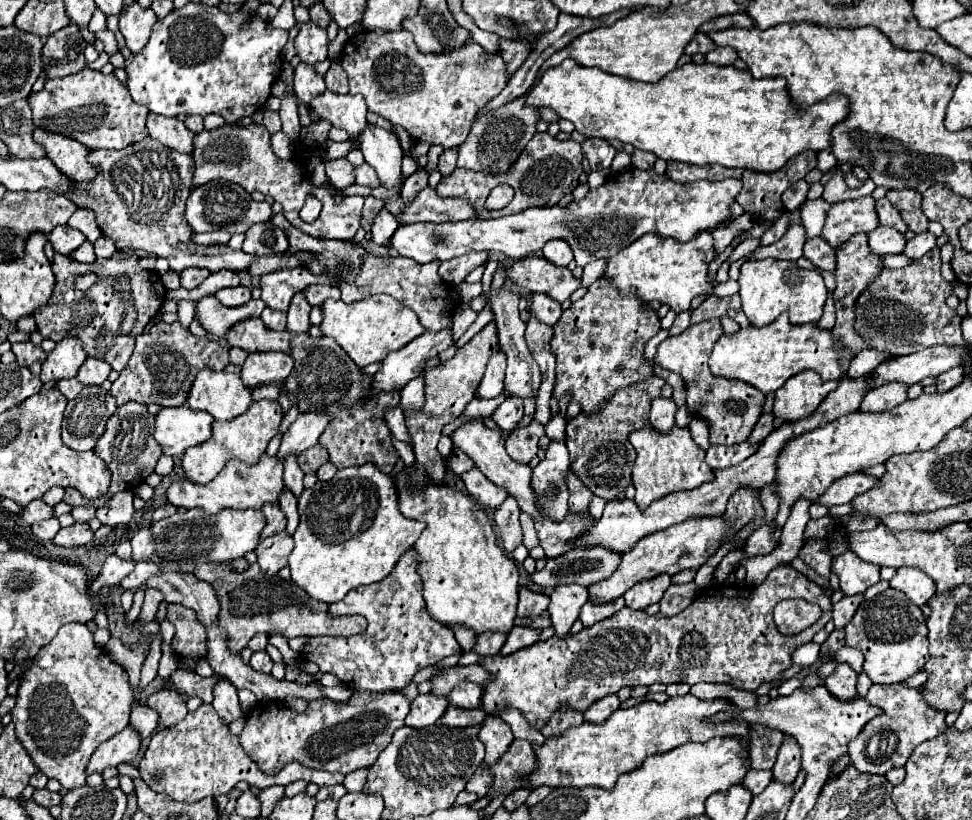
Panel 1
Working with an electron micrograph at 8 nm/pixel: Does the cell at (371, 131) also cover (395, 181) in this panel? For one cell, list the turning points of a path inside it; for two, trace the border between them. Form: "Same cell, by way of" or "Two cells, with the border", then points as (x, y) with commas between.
Same cell, by way of (372, 145), (382, 165)

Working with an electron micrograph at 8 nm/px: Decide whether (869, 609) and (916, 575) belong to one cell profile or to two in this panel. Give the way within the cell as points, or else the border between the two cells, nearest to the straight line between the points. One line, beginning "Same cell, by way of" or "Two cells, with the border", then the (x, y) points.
Two cells, with the border (891, 587), (895, 588), (896, 590), (904, 592), (906, 598), (908, 598), (910, 602), (913, 602), (914, 604), (917, 604), (920, 607)

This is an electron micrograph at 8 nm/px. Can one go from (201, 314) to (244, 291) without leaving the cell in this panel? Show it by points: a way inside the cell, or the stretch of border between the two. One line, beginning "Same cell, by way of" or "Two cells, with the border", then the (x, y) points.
Two cells, with the border (215, 295), (215, 297), (222, 304), (224, 304), (224, 306), (229, 307), (243, 306), (252, 299)

